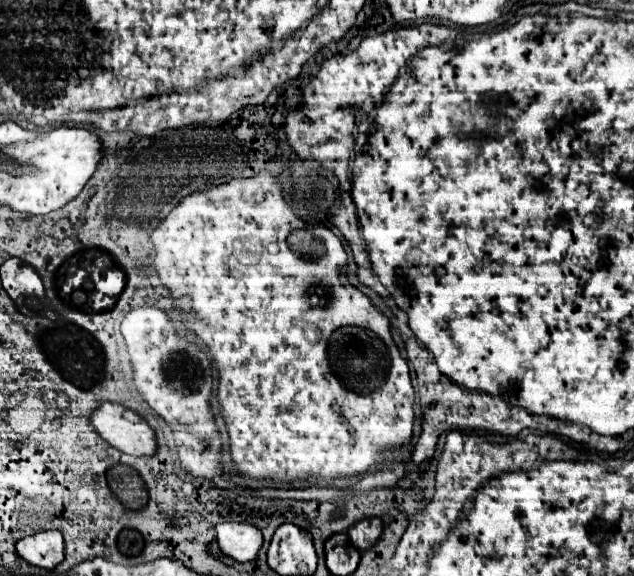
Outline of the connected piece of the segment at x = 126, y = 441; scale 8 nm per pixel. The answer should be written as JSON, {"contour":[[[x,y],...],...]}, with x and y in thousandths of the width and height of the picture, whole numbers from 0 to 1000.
{"contour":[[[164,698],[145,722],[145,740],[151,750],[183,774],[183,781],[205,792],[243,792],[246,757],[233,733],[215,715],[189,701]]]}

